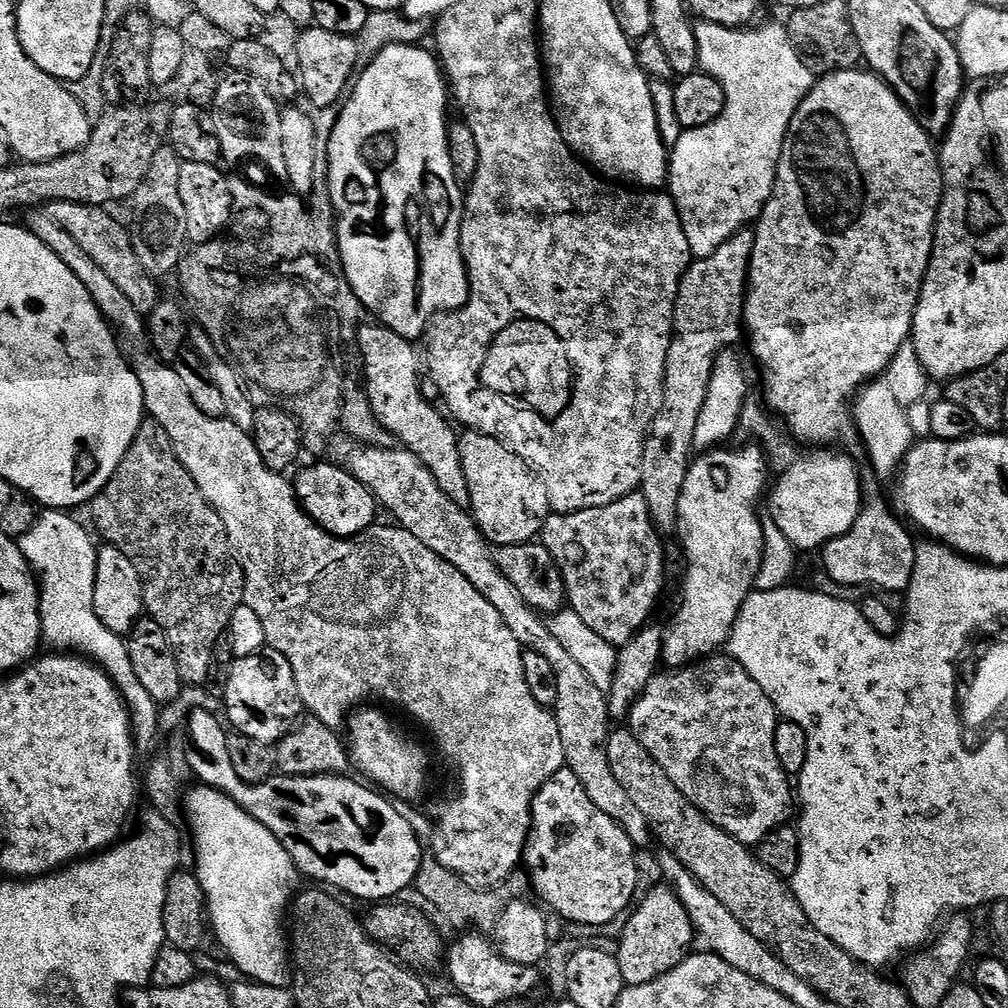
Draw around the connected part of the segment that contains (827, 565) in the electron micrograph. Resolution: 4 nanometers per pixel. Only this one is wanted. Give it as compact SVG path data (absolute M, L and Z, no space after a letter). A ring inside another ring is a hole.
M895 511L888 515L888 520L895 520L888 528L868 528L868 540L864 540L864 528L856 521L846 535L826 544L822 548L825 574L836 584L857 584L880 594L907 591L918 546L904 528L905 521L898 518Z

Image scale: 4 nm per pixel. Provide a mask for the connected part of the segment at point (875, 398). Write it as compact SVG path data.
M877 378L863 385L856 393L851 410L858 440L860 436L861 442L868 447L868 460L873 470L884 480L891 476L893 479L914 443L910 422L907 421L907 407L898 404L884 378Z

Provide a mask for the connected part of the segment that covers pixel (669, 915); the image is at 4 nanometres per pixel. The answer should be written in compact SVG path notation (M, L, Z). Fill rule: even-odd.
M662 884L652 889L641 902L639 899L619 937L617 960L625 985L645 985L646 982L668 973L689 955L689 946L694 937L695 929L675 892Z

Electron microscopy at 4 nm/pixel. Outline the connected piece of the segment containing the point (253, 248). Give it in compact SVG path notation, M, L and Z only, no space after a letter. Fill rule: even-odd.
M280 194L280 204L272 204L272 199L264 200L260 216L252 220L252 224L260 224L260 220L264 220L264 224L260 224L260 232L252 232L248 240L244 240L244 236L231 236L225 230L205 244L193 247L192 256L191 252L185 255L178 267L180 284L184 287L183 299L191 315L193 312L196 316L220 316L216 325L203 325L204 333L210 342L214 342L214 350L218 350L226 363L235 365L249 385L261 384L276 399L273 401L279 407L295 416L305 441L322 440L341 429L345 435L362 444L377 448L395 447L395 436L378 422L364 388L364 359L356 338L362 324L362 305L341 275L332 200L316 196L316 220L312 220L308 213L308 204L299 195ZM272 216L276 216L276 228L268 228L268 224L272 224ZM292 252L300 252L300 256L296 256L296 260L300 260L300 272L292 272L292 268L288 268L288 280L292 280L292 284L272 280L272 268L256 272L256 264L248 264L248 260L244 260L244 268L240 268L240 260L236 260L236 256L252 256L252 260L260 260L260 264L272 264L272 260L292 256Z

